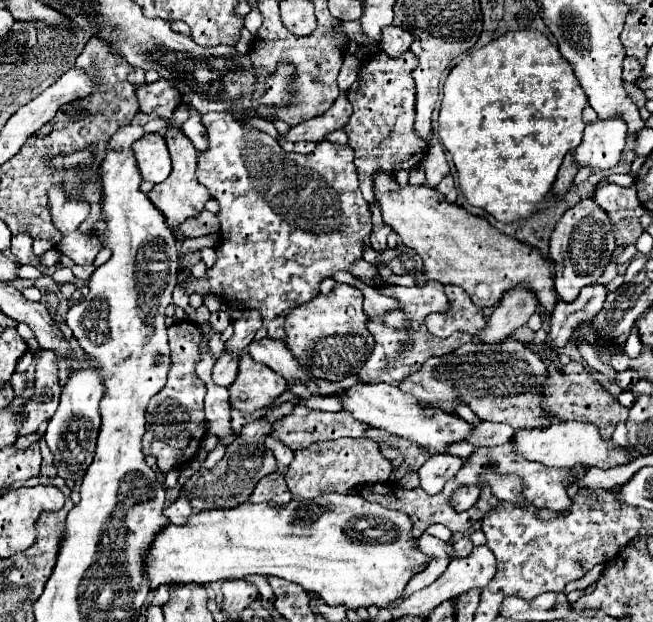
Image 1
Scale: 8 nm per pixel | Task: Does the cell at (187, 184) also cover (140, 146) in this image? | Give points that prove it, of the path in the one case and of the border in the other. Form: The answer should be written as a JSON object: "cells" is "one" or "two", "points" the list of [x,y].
{"cells":"two","points":[[155,184],[165,181],[170,176],[172,170],[171,157],[164,137]]}

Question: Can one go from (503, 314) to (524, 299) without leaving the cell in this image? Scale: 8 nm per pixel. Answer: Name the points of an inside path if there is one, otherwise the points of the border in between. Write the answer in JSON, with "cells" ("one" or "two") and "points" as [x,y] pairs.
{"cells":"one","points":[[512,302]]}

